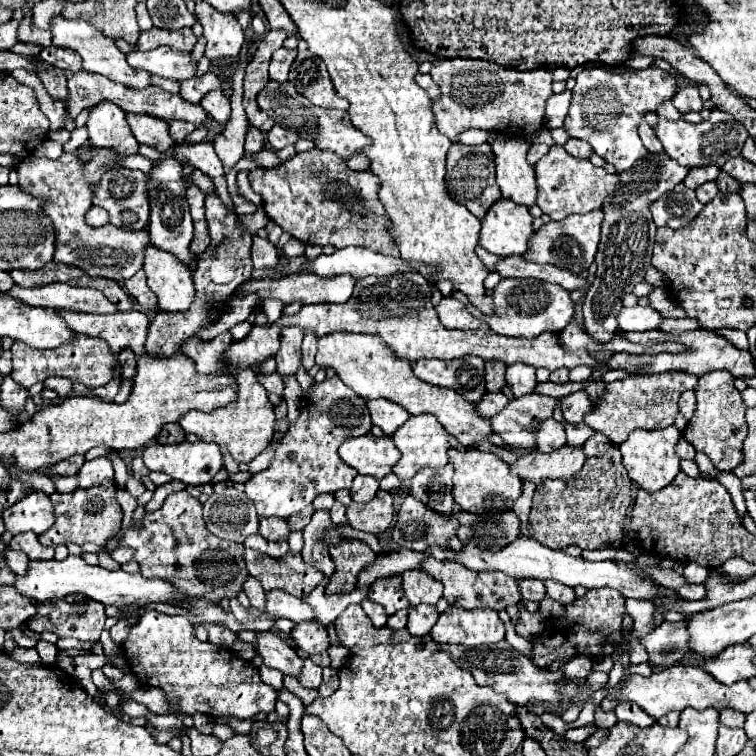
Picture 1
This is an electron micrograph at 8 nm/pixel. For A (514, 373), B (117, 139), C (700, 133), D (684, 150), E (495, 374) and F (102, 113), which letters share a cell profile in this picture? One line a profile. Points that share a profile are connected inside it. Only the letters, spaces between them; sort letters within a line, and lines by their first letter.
A
B F
C D
E

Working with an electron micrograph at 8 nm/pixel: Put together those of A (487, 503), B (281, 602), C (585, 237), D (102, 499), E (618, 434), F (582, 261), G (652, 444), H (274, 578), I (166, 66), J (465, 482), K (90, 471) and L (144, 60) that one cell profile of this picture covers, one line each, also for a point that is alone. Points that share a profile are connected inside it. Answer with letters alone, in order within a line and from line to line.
A J
B
C F
D
E
G
H
I L
K

